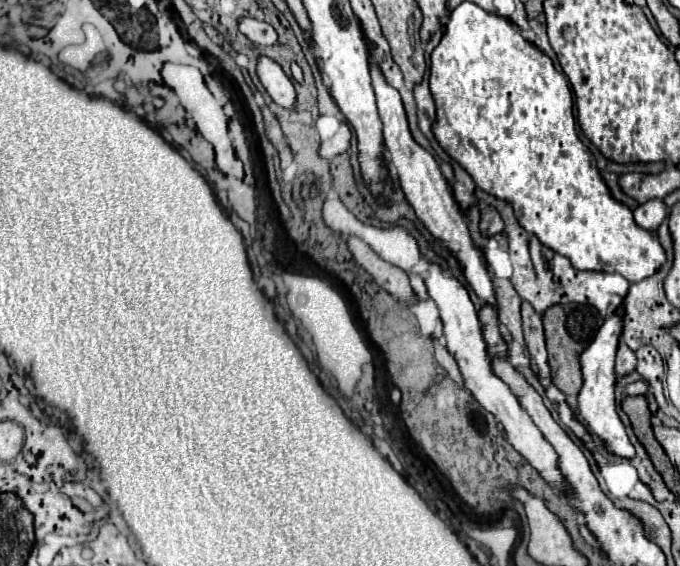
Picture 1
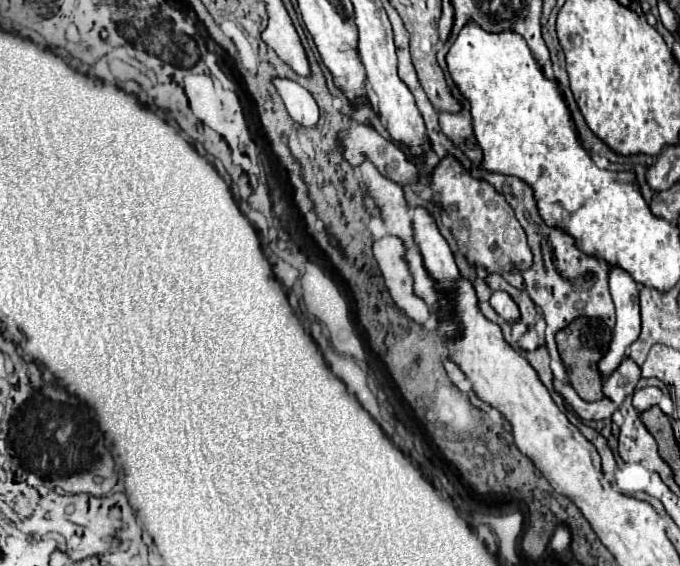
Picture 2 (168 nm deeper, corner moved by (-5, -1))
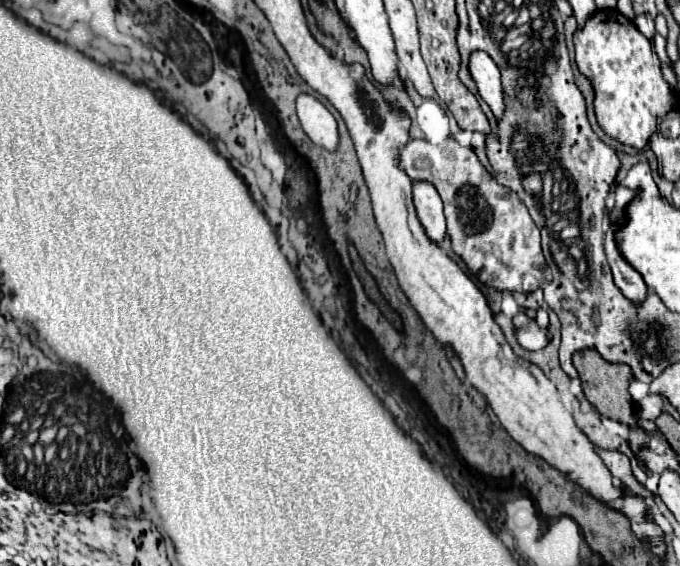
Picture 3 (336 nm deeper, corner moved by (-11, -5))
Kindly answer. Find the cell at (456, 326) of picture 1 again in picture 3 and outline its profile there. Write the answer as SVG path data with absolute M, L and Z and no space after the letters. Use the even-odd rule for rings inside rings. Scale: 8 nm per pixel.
M415 182L413 202L417 208L417 218L423 224L429 240L441 244L445 238L445 216L443 216L443 202L437 190L427 182Z

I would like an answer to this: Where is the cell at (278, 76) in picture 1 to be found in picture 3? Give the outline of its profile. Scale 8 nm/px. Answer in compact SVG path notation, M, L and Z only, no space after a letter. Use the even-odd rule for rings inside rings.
M311 94L297 96L297 116L305 130L305 134L319 146L327 150L335 150L339 136L337 136L337 122L331 112Z

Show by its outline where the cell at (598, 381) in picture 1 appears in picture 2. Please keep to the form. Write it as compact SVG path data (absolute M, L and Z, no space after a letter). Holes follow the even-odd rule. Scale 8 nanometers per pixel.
M609 266L609 288L617 308L617 324L613 340L609 344L609 352L599 362L599 372L603 376L609 376L621 364L627 348L639 338L641 330L637 282L629 276L627 270L619 266Z

